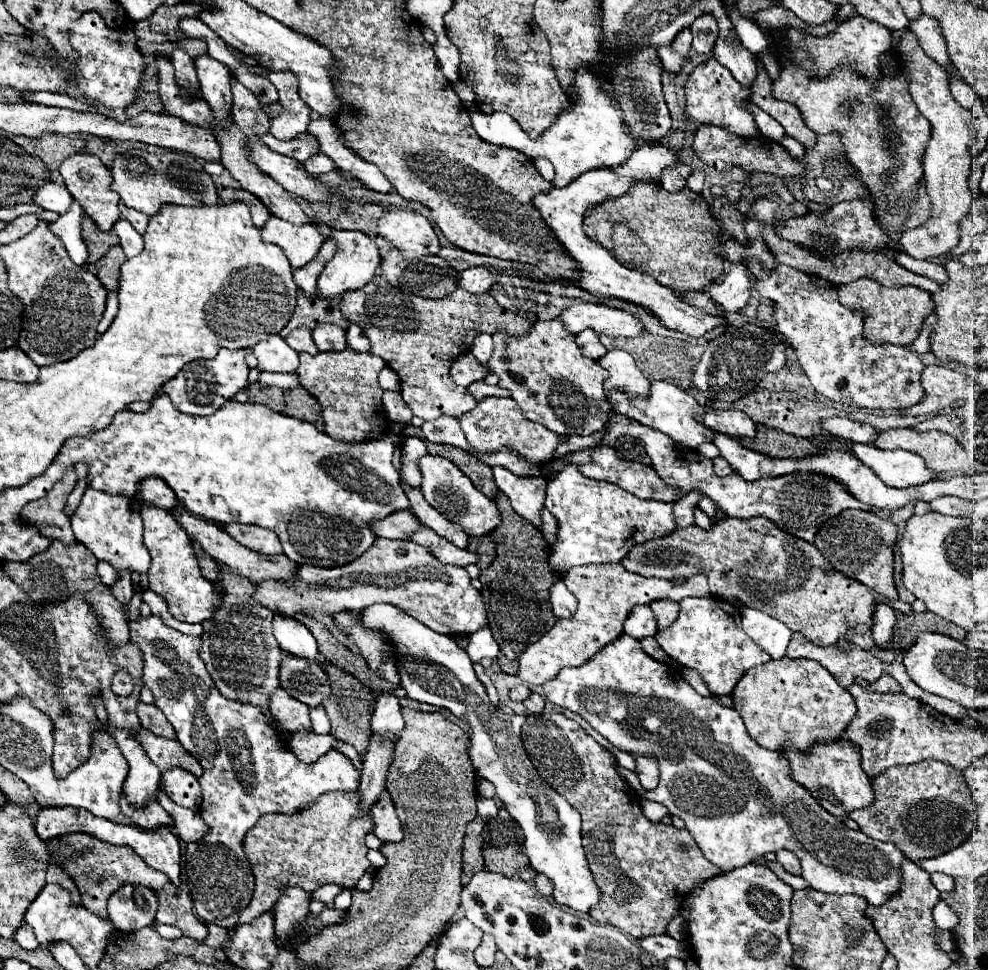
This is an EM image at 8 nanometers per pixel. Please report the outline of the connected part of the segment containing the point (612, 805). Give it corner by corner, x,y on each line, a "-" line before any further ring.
562,713
528,715
522,727
522,739
528,757
540,773
540,777
552,789
564,795
568,803
582,815
582,845
586,849
588,865
594,873
594,879
602,891
600,903
590,911
592,919
598,923
614,925
636,939
666,933
668,921
674,915
678,915
680,905
690,893
692,885
696,881
710,879
722,871
702,855
702,851
698,849
698,845
686,829
676,829
674,825
666,823
652,823
644,817
644,813
640,811
640,797
618,775
612,753
602,749
576,721
564,717

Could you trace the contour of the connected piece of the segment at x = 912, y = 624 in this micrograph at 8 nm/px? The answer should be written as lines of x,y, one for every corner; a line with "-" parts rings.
896,611
896,627
894,627
894,635
892,635
892,641
886,645
886,649
908,649
922,631
934,631
934,633
944,633
944,635
952,635
960,641
966,639
966,631
956,627
952,621
946,621
930,611
926,613
910,613
910,615
904,615
900,611

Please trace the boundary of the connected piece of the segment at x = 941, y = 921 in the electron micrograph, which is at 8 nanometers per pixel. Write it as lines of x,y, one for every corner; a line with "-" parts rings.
940,901
940,903
933,908
932,916
938,929
948,929
948,931
952,931
952,929
958,925
958,917
954,915
954,911
952,911
944,901

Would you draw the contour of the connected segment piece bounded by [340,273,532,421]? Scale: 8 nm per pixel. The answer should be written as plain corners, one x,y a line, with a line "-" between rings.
380,273
372,277
368,285
356,291
348,291
340,301
342,315
362,327
370,339
370,353
378,355
392,367
402,379
402,397
412,413
424,421
436,419
440,413
458,417
464,411
470,411
476,405
476,399
468,395
466,387
458,387
448,371
454,359
462,353
468,353
472,341
478,333
508,331
520,335
532,325
528,319
512,313
496,303
490,293
468,293
456,289
444,299
430,301
416,295
406,295
398,287
392,287

